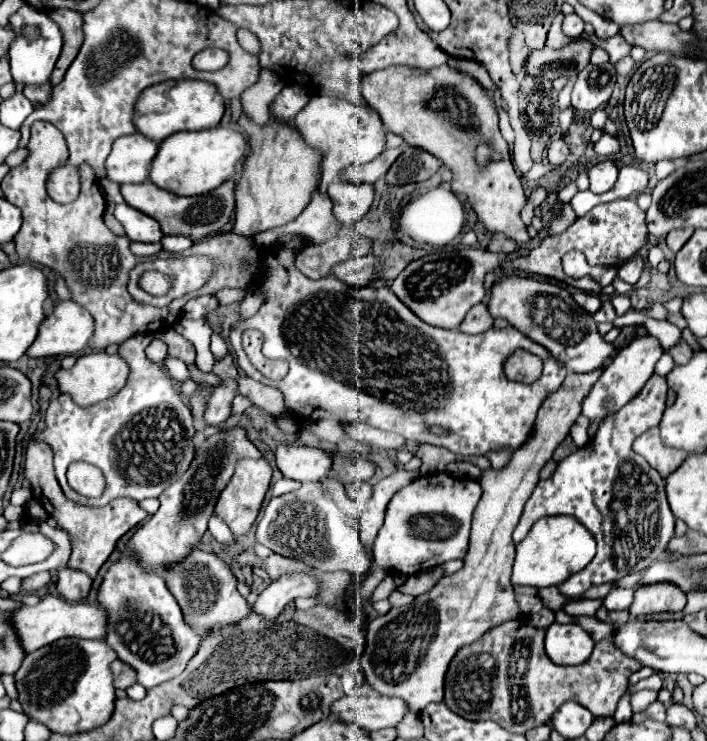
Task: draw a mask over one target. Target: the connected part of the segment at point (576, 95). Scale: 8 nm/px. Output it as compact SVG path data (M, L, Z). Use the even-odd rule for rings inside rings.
M587 64L577 76L577 82L571 92L571 104L579 112L595 112L609 100L613 86L615 70L611 64Z

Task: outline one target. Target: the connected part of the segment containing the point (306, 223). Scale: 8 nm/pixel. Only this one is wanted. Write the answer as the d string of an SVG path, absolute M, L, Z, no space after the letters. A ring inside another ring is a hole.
M317 190L313 200L309 202L309 206L301 212L301 216L297 220L281 226L281 228L273 228L273 230L265 230L265 232L257 234L255 242L259 246L271 246L281 236L287 236L287 234L303 234L303 236L313 238L315 244L321 244L325 240L331 240L331 238L343 234L343 228L335 220L331 200L321 196Z

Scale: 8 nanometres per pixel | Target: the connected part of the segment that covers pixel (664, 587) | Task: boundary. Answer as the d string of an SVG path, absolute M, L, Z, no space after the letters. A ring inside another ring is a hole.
M643 584L635 590L633 604L629 608L631 618L653 614L653 612L679 612L687 604L685 592L675 584Z

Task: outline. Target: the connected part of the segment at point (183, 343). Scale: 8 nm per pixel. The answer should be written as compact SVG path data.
M171 328L165 330L165 332L159 332L157 336L159 336L159 340L163 340L169 346L169 350L167 350L169 358L179 358L187 366L195 364L195 346L187 338L183 338L181 334L177 334Z

